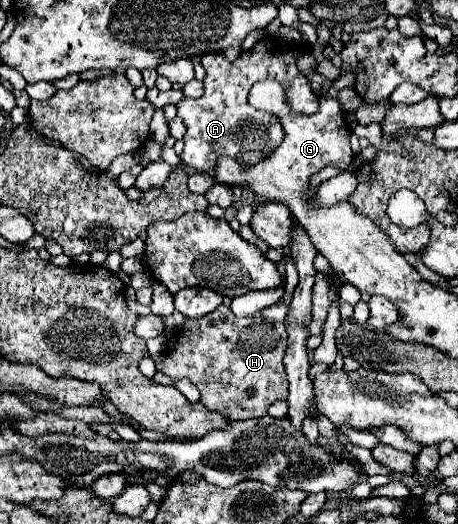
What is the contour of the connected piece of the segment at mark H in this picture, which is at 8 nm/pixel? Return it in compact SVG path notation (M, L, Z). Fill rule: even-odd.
M276 303L272 307L262 309L254 317L236 317L226 305L216 307L212 313L208 313L202 319L186 319L184 327L176 333L176 345L170 351L162 353L162 361L156 363L156 369L170 375L172 379L190 379L198 391L200 391L200 403L210 409L218 411L232 421L244 421L244 419L256 419L264 417L266 409L280 399L288 397L288 379L284 371L284 351L278 351L280 347L286 347L286 311L288 305Z

